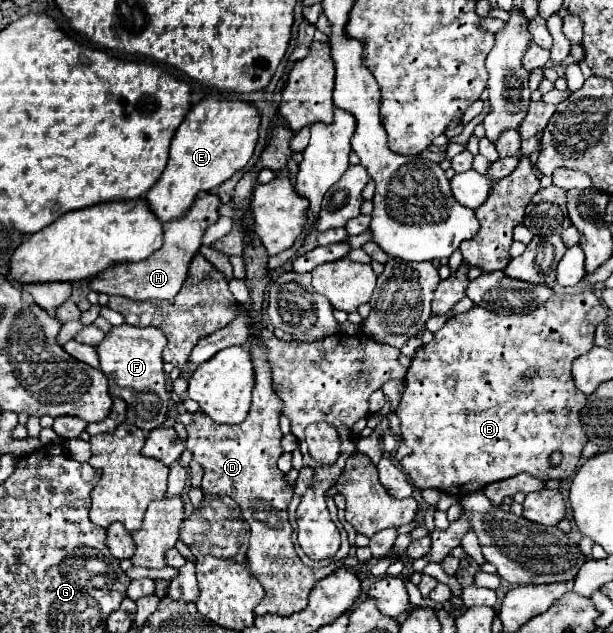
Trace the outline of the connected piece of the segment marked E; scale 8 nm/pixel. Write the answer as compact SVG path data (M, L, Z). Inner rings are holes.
M209 96L197 102L187 112L173 136L169 162L163 176L147 192L147 204L151 212L161 222L185 216L199 192L211 192L249 162L257 144L257 130L259 114L249 102L225 96Z

